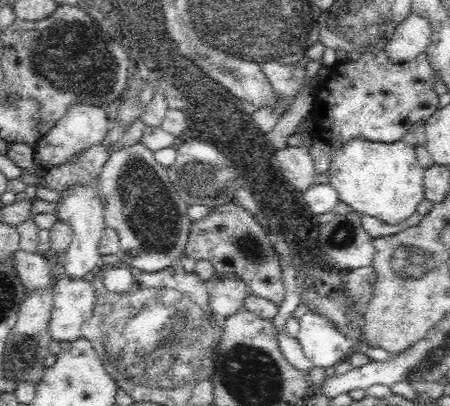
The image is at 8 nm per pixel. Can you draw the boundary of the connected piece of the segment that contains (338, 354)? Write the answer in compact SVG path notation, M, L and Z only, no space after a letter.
M309 309L300 317L300 330L298 340L305 352L305 357L309 359L314 367L331 367L339 361L345 360L345 355L352 347L352 340L348 338L330 319L322 313L317 313Z

